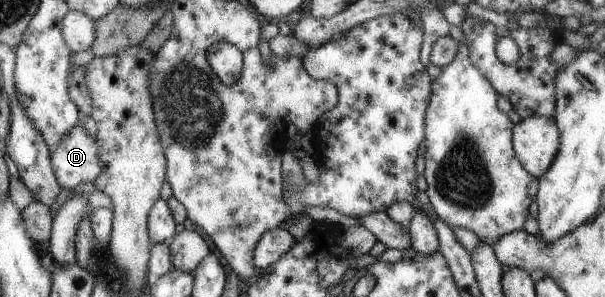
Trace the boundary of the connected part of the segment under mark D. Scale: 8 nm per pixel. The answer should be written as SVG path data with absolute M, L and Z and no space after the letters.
M80 125L70 128L50 153L50 162L60 187L77 190L83 182L93 182L102 170L98 140Z

